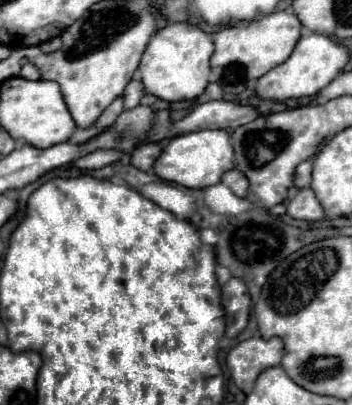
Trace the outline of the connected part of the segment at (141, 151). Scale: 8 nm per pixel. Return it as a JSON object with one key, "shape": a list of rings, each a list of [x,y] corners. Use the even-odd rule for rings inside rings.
{"shape":[[[145,143],[137,147],[137,151],[131,155],[131,165],[139,167],[141,171],[151,171],[157,157],[161,155],[161,143]]]}

